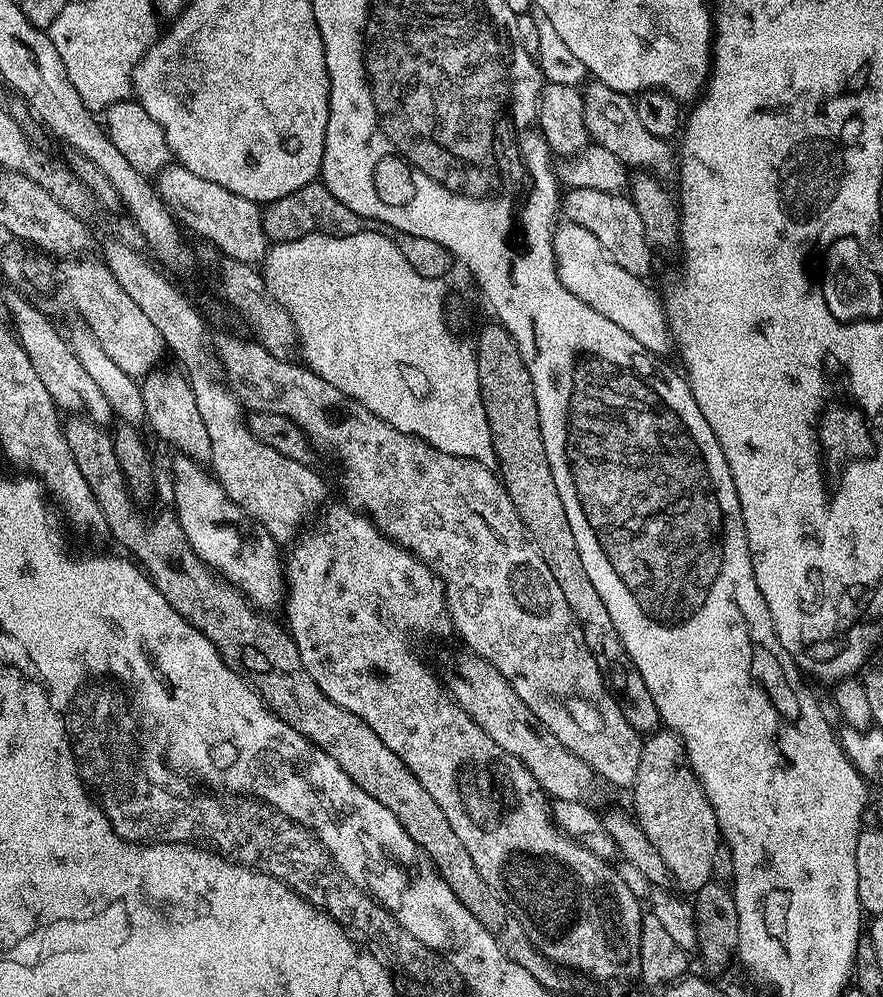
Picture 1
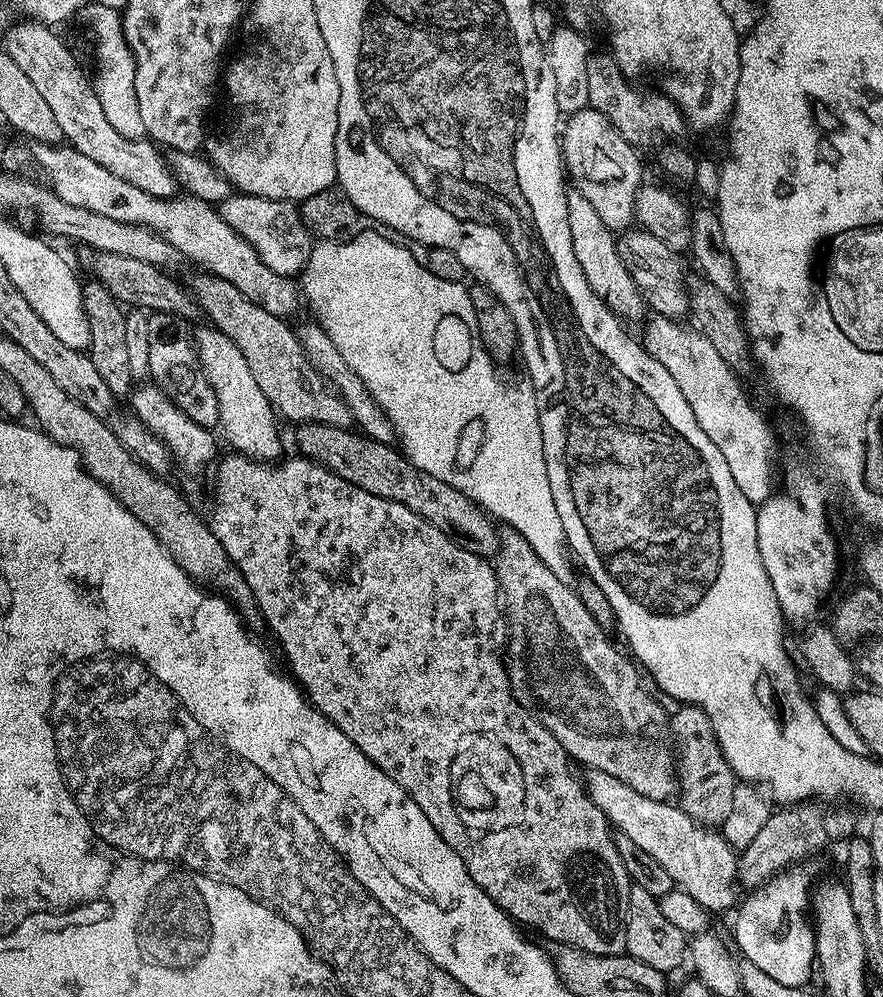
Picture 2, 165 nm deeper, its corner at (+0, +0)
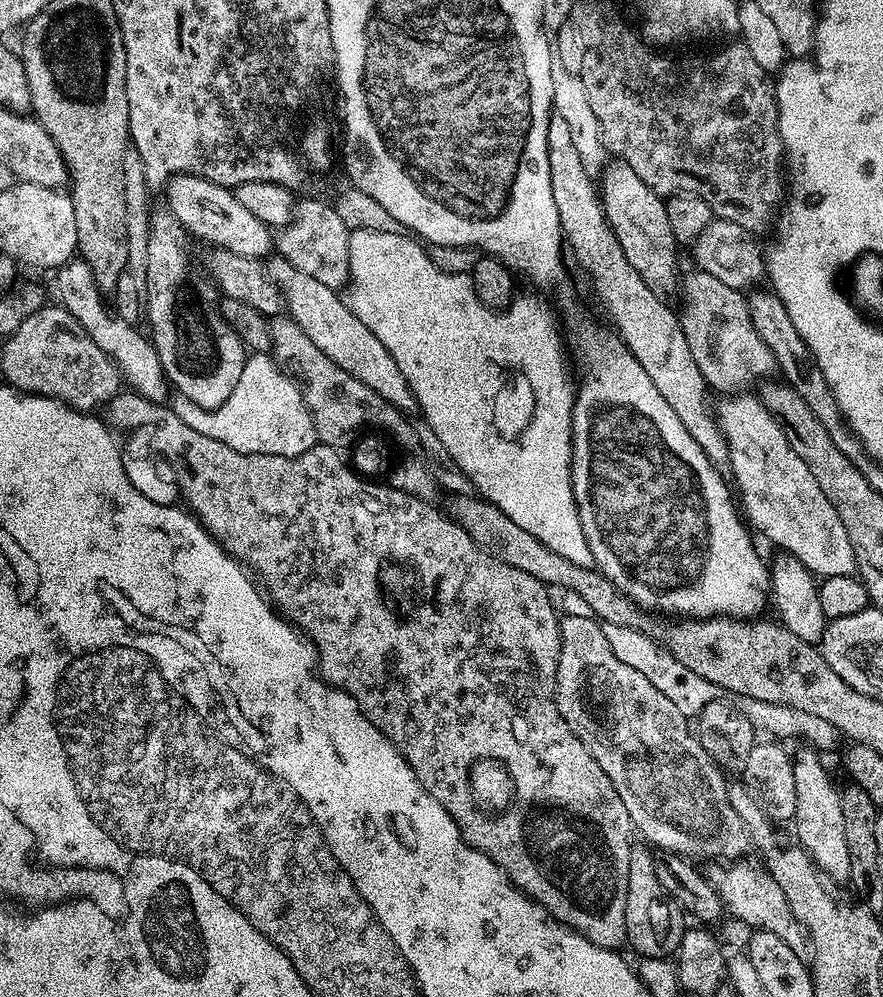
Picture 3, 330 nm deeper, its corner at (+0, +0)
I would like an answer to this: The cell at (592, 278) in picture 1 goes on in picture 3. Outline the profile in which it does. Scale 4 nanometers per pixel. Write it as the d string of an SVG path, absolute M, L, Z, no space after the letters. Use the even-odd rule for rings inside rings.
M724 394L714 404L716 420L728 443L728 465L730 473L736 478L735 489L739 497L740 494L742 496L740 500L747 523L757 533L760 531L770 543L777 544L780 547L777 549L789 556L796 556L798 562L802 562L802 566L809 568L817 578L853 575L856 572L854 550L850 546L850 538L846 538L846 526L838 522L838 514L834 506L830 506L830 498L822 494L822 486L818 486L818 481L814 479L814 474L810 474L806 462L802 462L802 458L794 454L779 422L768 413L759 397L748 395L752 394Z

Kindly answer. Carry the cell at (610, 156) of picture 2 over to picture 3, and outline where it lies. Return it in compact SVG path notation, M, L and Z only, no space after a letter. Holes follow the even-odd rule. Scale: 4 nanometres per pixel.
M619 158L605 163L602 168L603 180L599 181L598 190L600 200L604 203L604 213L608 219L608 225L614 230L618 242L622 246L622 254L638 275L654 294L668 298L677 291L678 272L676 276L676 247L678 241L668 217L667 203L624 160Z

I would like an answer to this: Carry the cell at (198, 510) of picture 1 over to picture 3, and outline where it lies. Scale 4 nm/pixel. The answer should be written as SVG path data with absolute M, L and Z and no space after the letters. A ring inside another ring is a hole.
M73 258L55 269L54 276L59 307L66 309L79 322L82 330L86 330L86 334L94 338L102 351L116 362L123 383L142 398L153 400L156 404L165 403L169 399L170 385L156 348L145 333L143 336L139 332L141 329L137 325L124 321L117 311L104 305L106 296L100 291L98 282L94 282L94 270L90 270L85 260Z

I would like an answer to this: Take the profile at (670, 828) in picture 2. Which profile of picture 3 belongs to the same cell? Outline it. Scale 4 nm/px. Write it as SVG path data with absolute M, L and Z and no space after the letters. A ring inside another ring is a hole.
M737 861L736 866L730 866L726 871L716 870L710 874L711 883L727 913L733 919L752 926L753 929L777 934L778 938L782 938L782 942L790 947L790 950L794 950L799 956L805 955L809 947L807 932L794 918L793 910L791 910L781 886L767 869L762 868L758 871L754 865L742 861Z

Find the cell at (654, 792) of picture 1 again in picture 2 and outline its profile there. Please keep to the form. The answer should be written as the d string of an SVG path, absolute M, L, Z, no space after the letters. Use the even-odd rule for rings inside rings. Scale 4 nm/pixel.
M685 704L677 709L670 716L670 735L678 757L678 807L696 823L719 829L730 814L738 777L722 754L706 710L697 704Z

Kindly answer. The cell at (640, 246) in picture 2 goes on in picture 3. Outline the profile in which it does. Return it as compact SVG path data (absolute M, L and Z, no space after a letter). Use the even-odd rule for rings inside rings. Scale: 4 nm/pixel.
M693 271L685 276L683 273L678 284L678 296L684 299L684 309L680 308L678 315L686 334L686 346L690 346L690 354L694 354L694 362L698 362L698 370L702 370L711 389L751 389L748 387L755 380L768 378L763 376L775 373L777 366L774 354L770 354L770 346L766 346L758 330L754 330L747 297L743 291L718 282L713 274Z

